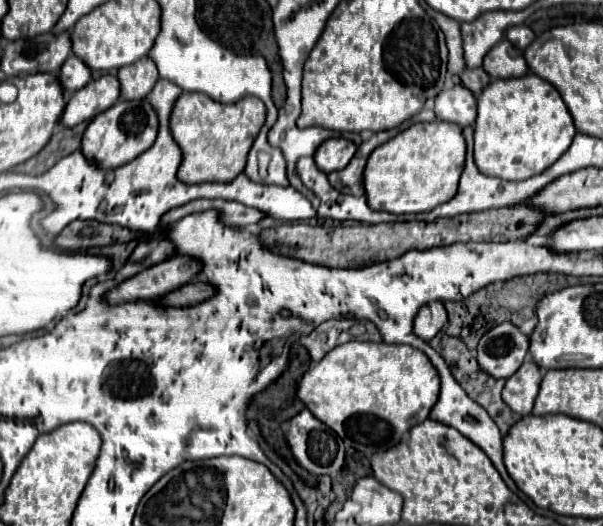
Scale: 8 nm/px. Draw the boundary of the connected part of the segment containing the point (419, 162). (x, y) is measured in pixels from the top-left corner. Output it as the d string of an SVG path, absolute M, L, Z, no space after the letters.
M432 121L414 123L406 131L378 145L364 169L366 203L374 211L388 213L424 213L454 197L466 157L462 129L456 123Z

